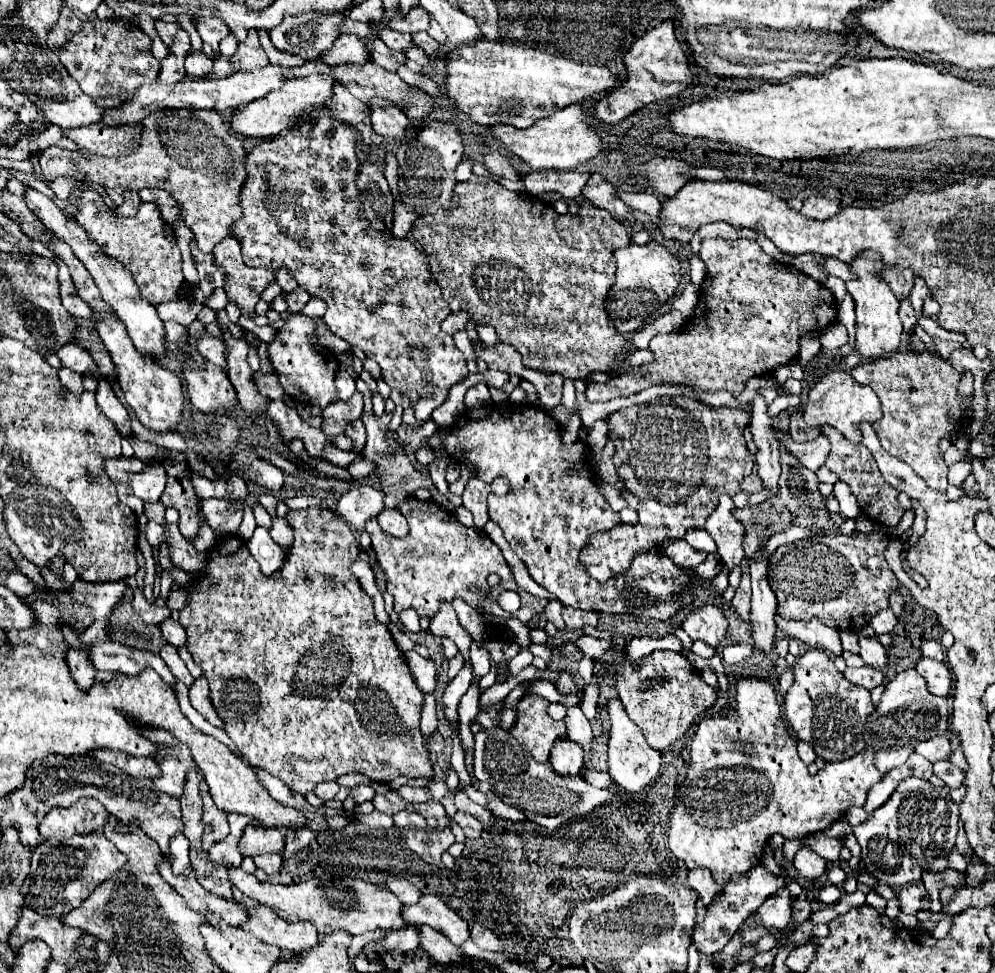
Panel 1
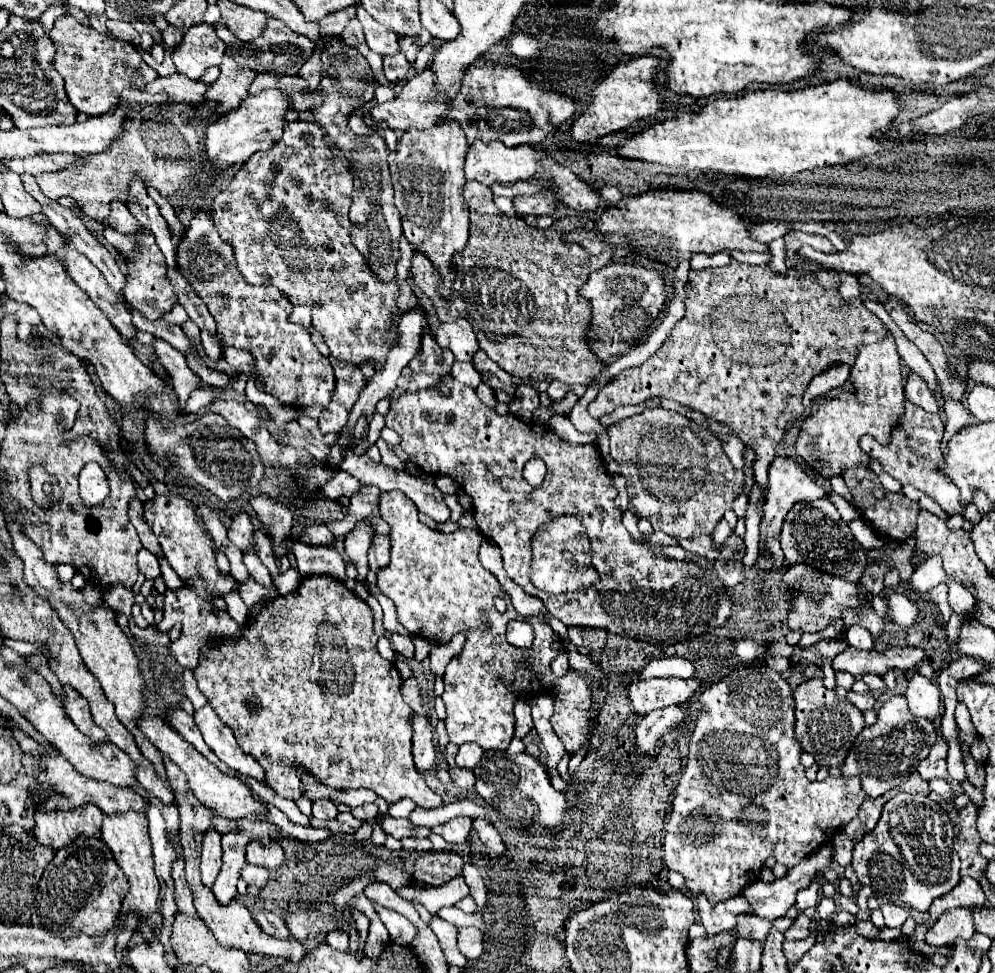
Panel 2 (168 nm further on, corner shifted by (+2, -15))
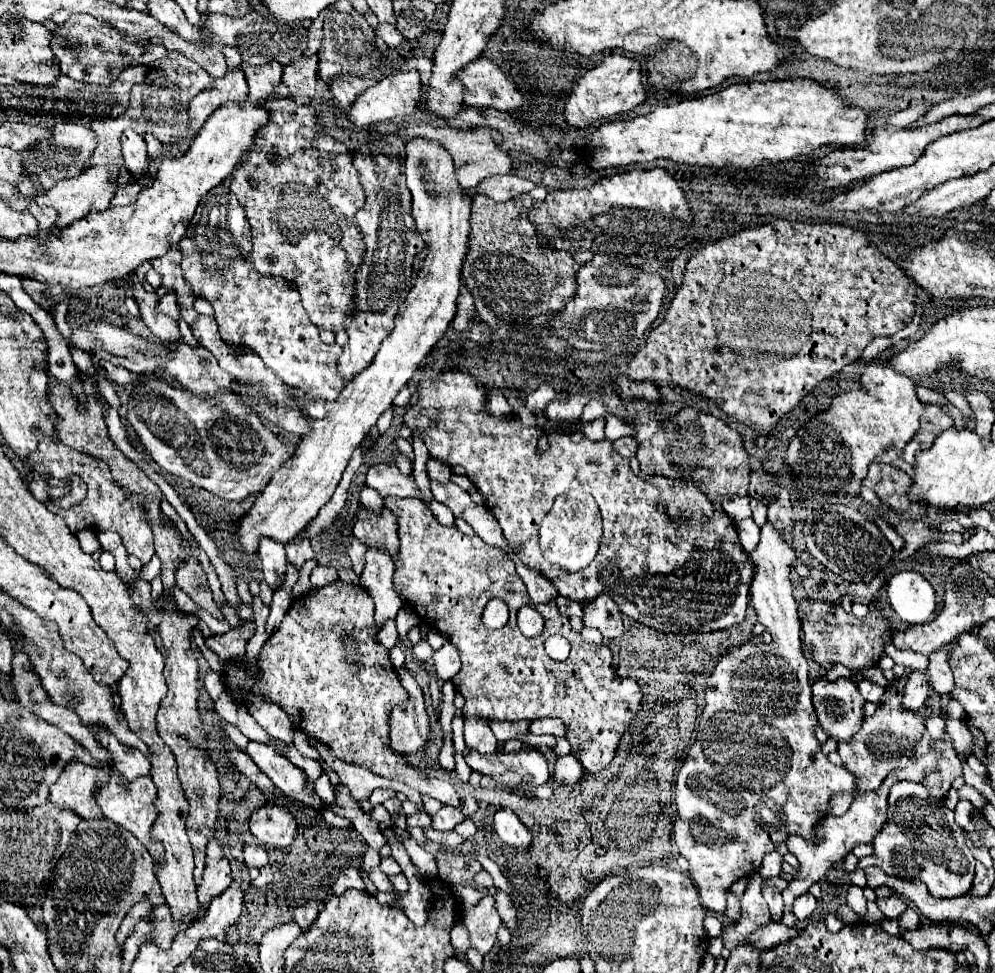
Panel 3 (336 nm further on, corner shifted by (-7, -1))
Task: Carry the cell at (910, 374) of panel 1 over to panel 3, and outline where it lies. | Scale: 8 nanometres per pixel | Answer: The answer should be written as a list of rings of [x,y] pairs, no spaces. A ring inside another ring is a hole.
[[[925,404],[925,416],[921,416],[921,428],[915,434],[915,438],[911,438],[911,442],[907,442],[907,446],[901,452],[901,458],[915,466],[915,454],[921,450],[929,450],[933,446],[935,436],[939,436],[945,428],[953,426],[953,418],[947,416],[947,412],[943,412],[937,404]]]

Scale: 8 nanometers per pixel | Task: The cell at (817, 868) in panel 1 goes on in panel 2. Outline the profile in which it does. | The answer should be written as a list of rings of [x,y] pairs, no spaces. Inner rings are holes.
[[[816,876],[814,884],[810,884],[810,888],[798,892],[798,898],[796,898],[796,908],[800,910],[798,914],[802,914],[810,906],[816,906],[816,902],[818,902],[818,890],[820,890],[820,886],[818,886],[818,876]]]

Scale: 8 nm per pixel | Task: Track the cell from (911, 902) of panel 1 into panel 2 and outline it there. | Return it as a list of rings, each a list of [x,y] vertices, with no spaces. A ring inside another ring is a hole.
[[[892,902],[882,904],[880,910],[882,910],[882,914],[884,914],[884,924],[886,924],[888,928],[900,928],[900,926],[906,922],[906,918],[908,918],[906,908],[904,908],[904,906],[898,906],[898,904],[892,904]]]

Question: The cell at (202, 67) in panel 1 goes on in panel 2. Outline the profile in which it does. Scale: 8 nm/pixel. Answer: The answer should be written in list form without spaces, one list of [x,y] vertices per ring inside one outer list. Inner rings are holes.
[[[196,24],[186,30],[182,42],[174,46],[172,60],[180,74],[198,80],[208,68],[222,63],[225,50],[226,44],[216,36],[214,26]]]

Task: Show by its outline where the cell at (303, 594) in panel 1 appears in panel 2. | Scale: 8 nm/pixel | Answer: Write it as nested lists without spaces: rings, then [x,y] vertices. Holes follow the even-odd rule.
[[[312,576],[300,582],[298,590],[294,594],[288,596],[278,596],[270,602],[264,604],[264,608],[260,610],[258,618],[254,622],[250,622],[244,630],[244,636],[236,642],[226,640],[226,642],[214,642],[210,648],[202,650],[202,658],[200,658],[200,666],[194,670],[196,680],[198,680],[198,688],[200,692],[206,696],[208,704],[214,708],[216,716],[232,728],[240,748],[254,756],[264,768],[266,768],[266,782],[274,788],[276,794],[280,794],[282,798],[290,798],[296,800],[300,798],[300,772],[310,772],[312,776],[316,776],[322,784],[326,784],[328,788],[336,788],[336,790],[356,790],[356,788],[368,788],[374,790],[380,798],[384,798],[388,804],[398,802],[400,798],[410,798],[416,802],[416,806],[420,808],[440,808],[442,806],[442,798],[432,792],[422,774],[416,770],[414,762],[412,762],[412,732],[410,732],[410,712],[412,708],[402,700],[400,694],[400,684],[402,678],[398,674],[398,670],[394,668],[392,662],[384,660],[378,650],[376,650],[376,634],[372,630],[372,610],[368,608],[368,604],[364,600],[360,600],[358,596],[354,596],[342,582],[338,582],[336,578],[330,576]],[[372,756],[380,756],[374,764]],[[294,770],[294,774],[290,774]]]

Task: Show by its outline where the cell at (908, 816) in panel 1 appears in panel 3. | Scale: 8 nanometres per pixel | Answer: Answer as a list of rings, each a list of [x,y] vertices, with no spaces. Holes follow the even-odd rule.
[[[901,780],[893,784],[889,792],[887,822],[873,840],[873,854],[861,858],[859,866],[863,868],[877,866],[889,876],[923,882],[927,884],[929,892],[935,898],[957,898],[961,894],[967,894],[973,882],[973,874],[975,874],[975,858],[967,846],[963,830],[955,824],[953,810],[949,810],[941,798],[931,798],[931,794],[927,794],[927,788],[923,784],[917,784],[911,780]]]

